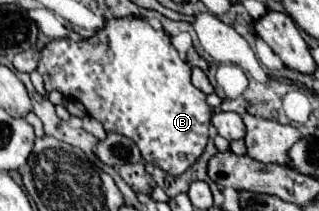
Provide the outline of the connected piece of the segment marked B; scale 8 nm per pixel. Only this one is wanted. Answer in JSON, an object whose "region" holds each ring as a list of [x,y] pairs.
{"region":[[[110,19],[98,33],[80,43],[70,39],[50,41],[42,49],[38,73],[44,79],[46,91],[58,89],[66,99],[80,101],[88,115],[98,119],[106,131],[132,139],[146,163],[154,163],[170,175],[184,173],[204,153],[212,117],[206,95],[190,83],[192,67],[178,57],[170,37],[164,31],[152,29],[142,19]]]}

